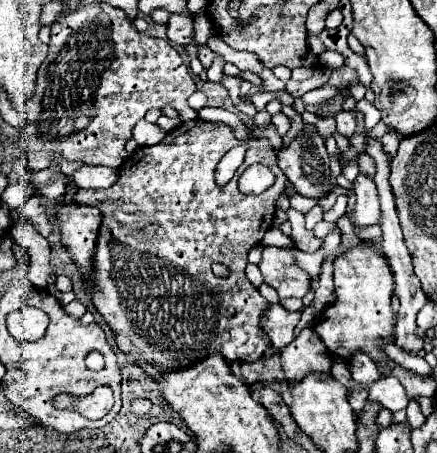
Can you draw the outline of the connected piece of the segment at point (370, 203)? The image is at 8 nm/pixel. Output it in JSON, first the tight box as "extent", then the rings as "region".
{"extent":[351,174,379,228],"region":[[[359,174],[357,180],[353,182],[353,192],[357,196],[351,212],[353,226],[367,228],[379,224],[379,194],[375,182],[365,174]]]}

